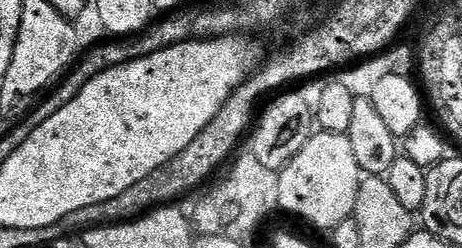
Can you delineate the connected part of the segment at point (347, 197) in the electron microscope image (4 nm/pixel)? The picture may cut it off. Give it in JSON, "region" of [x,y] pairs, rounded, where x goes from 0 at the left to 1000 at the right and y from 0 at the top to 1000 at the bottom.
{"region":[[[680,528],[656,605],[606,690],[602,843],[686,919],[716,927],[762,875],[784,722],[786,698],[777,653],[768,653],[753,544]]]}

